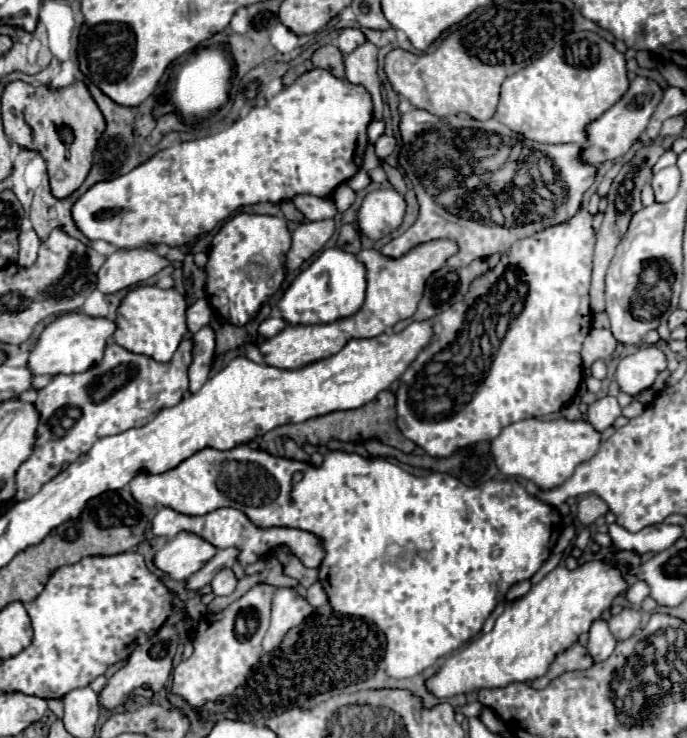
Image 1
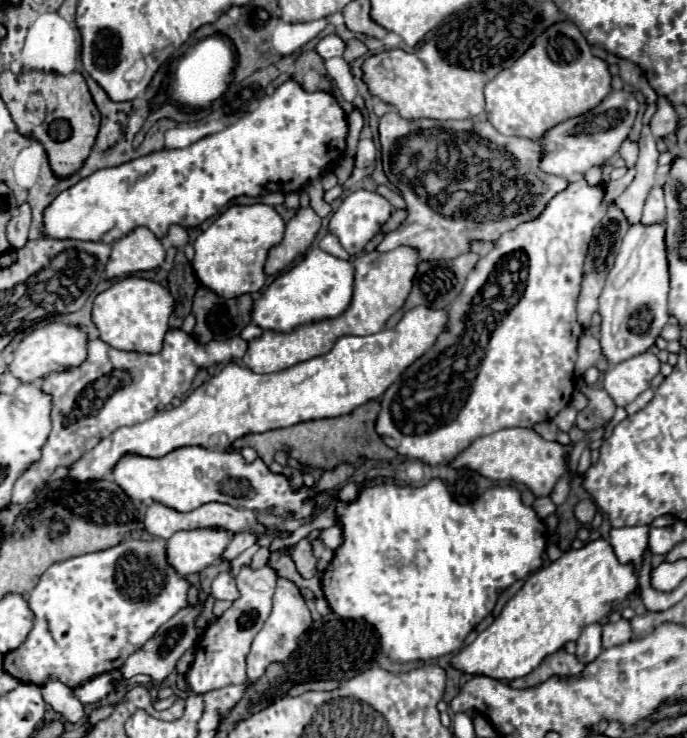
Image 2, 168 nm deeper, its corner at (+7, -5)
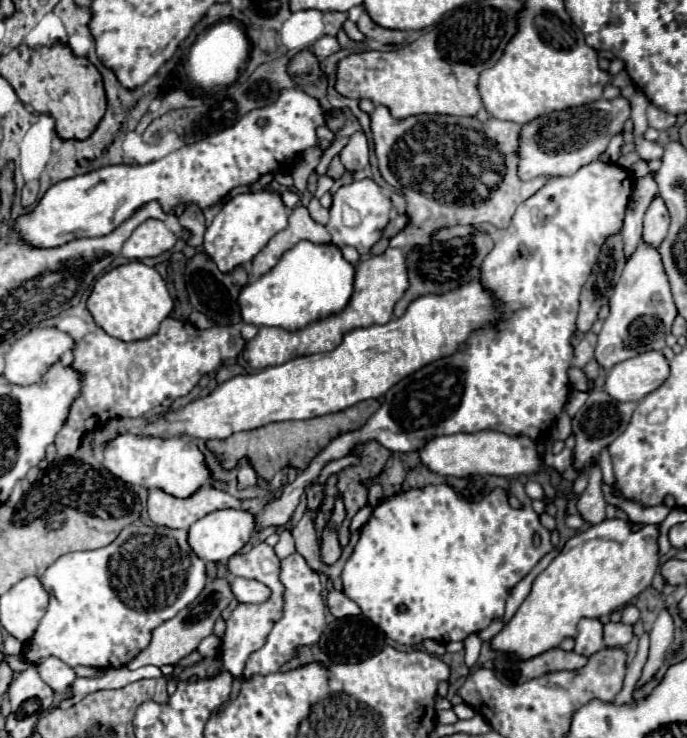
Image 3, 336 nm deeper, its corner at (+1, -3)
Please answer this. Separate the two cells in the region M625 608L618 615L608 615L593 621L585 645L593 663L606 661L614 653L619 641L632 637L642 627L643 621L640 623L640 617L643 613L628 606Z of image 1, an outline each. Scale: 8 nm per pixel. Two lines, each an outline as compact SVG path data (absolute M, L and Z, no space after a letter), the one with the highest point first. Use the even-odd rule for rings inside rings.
M625 606L625 608L618 615L612 615L612 617L608 615L606 617L608 628L618 642L635 635L643 625L643 621L640 623L640 617L643 616L641 611L635 611L634 608L628 606Z
M606 617L593 621L589 630L587 651L593 659L593 663L602 663L614 653L618 640L610 632Z

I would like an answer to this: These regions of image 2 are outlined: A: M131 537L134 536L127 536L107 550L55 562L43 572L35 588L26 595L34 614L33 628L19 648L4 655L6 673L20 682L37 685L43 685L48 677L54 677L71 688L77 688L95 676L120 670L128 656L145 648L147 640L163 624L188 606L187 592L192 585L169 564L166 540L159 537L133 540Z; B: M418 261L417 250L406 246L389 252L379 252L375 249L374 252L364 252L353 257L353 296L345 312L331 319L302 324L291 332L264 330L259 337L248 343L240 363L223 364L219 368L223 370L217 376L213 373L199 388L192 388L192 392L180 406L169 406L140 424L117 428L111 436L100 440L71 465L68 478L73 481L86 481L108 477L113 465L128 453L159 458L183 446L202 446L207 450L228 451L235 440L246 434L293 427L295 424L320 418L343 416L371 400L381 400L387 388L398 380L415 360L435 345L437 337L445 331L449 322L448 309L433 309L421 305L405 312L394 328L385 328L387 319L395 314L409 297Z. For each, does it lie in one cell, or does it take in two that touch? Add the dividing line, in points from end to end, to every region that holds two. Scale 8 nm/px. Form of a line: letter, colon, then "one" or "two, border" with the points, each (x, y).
A: one
B: two, border (385, 328), (366, 335), (342, 335), (325, 353), (277, 371), (257, 373), (240, 362)

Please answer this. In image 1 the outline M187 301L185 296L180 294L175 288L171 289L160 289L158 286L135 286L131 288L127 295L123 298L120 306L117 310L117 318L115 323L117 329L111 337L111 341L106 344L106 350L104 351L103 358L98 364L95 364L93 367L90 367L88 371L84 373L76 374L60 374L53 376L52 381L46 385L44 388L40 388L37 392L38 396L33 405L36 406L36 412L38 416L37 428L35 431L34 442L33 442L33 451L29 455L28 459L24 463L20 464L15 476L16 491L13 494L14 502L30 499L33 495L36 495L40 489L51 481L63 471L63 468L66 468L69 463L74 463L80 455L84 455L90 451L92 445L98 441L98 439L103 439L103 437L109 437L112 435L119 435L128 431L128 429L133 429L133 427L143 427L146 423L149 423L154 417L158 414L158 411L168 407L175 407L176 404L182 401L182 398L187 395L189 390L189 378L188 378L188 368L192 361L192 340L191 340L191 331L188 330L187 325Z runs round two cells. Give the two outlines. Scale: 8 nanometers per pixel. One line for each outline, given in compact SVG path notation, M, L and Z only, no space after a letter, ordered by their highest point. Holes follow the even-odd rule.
M135 286L123 298L117 310L117 329L111 341L137 355L146 355L158 363L169 363L180 343L191 336L187 325L187 301L175 288Z
M189 336L180 343L169 363L158 363L146 355L131 353L121 345L109 341L101 361L88 371L53 376L52 381L37 392L38 396L33 404L38 416L33 451L16 472L16 491L12 501L30 499L36 495L43 485L54 479L69 463L74 463L80 455L90 451L98 439L119 435L133 427L143 427L154 419L161 409L175 407L180 403L189 390L188 368L192 361L192 346Z

